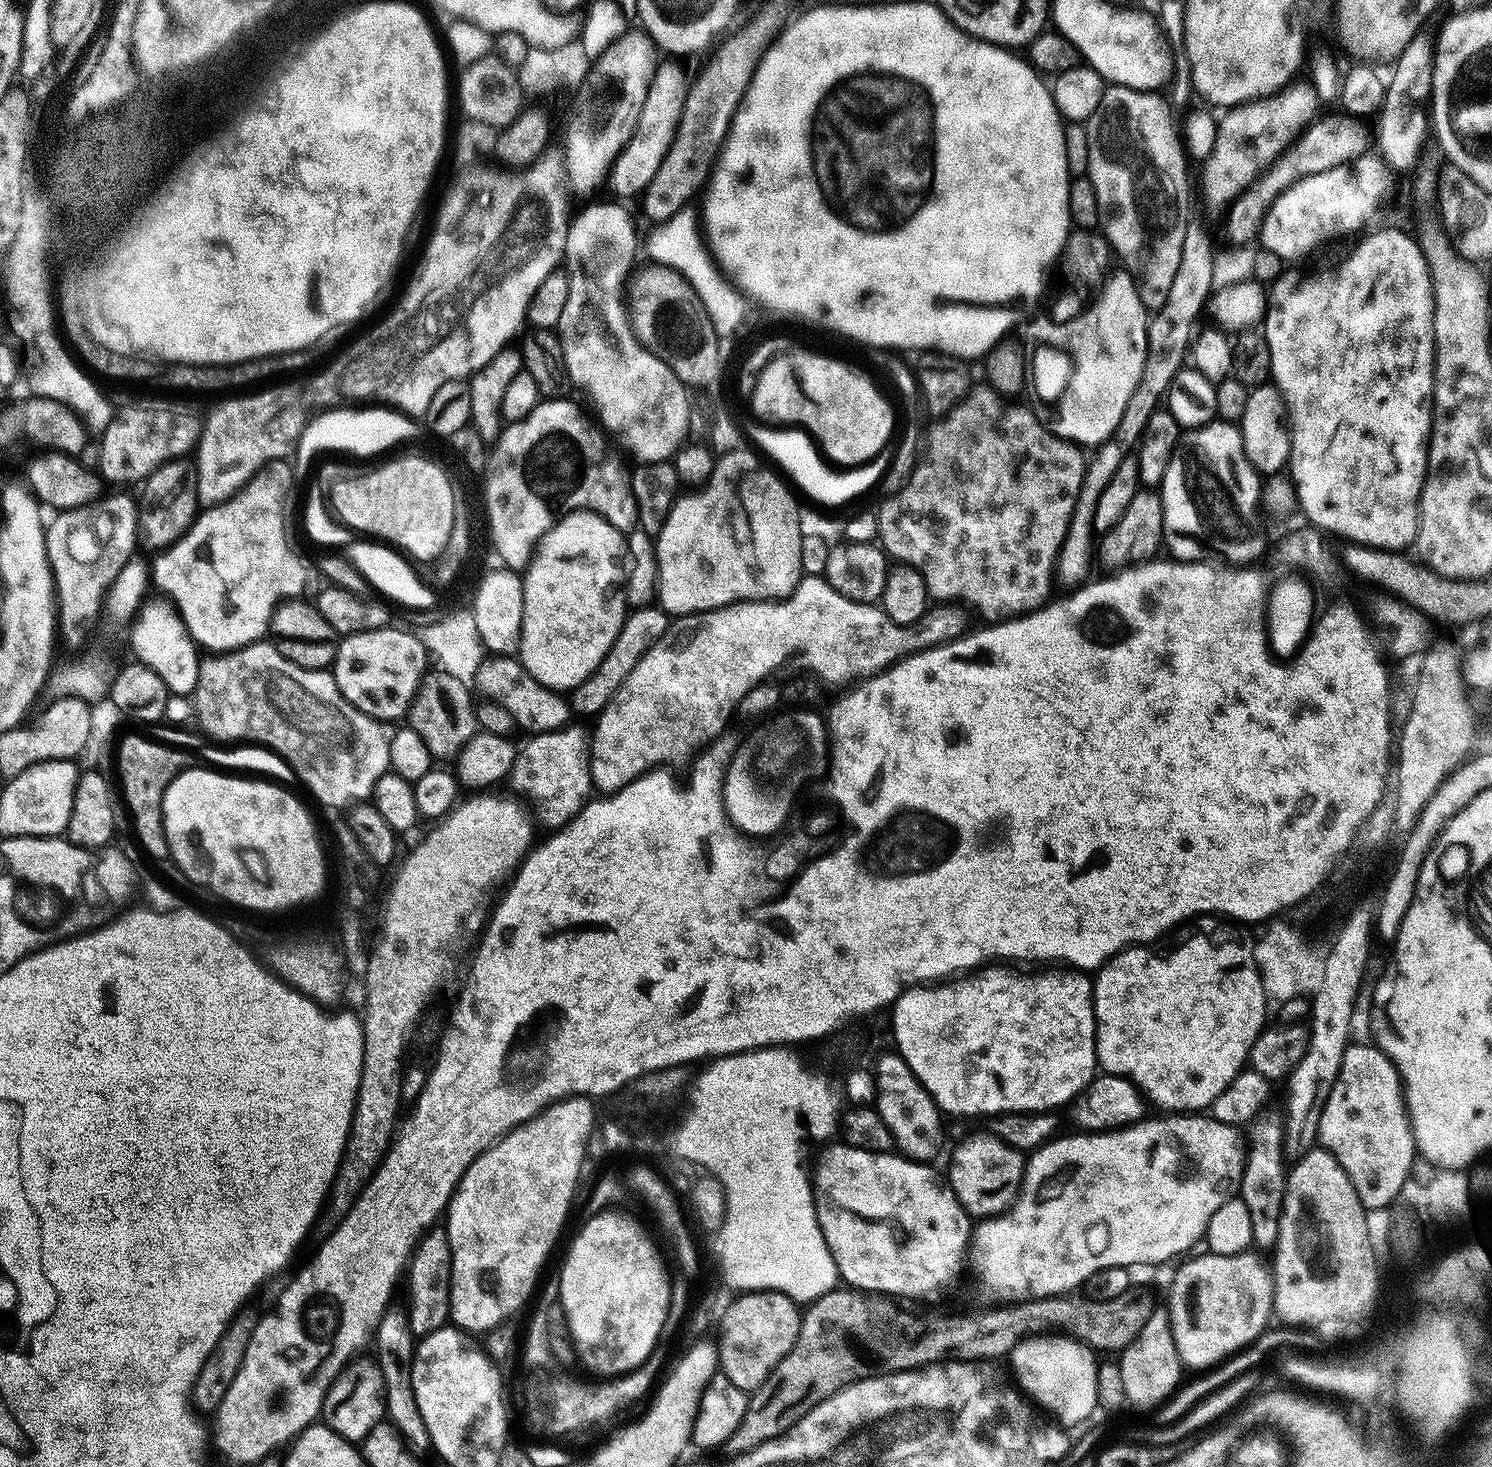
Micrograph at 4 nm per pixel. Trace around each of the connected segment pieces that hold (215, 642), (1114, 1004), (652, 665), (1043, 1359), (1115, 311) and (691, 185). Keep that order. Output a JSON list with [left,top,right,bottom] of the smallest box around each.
[[150,459,308,654],[1095,928,1266,1114],[590,575,933,794],[1010,1334,1098,1430],[1032,270,1149,446],[642,30,760,222]]

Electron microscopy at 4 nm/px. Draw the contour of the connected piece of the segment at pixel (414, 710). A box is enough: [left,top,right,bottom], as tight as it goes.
[407,670,478,762]

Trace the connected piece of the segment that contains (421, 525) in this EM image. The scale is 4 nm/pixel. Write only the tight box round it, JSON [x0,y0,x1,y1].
[330,454,458,561]

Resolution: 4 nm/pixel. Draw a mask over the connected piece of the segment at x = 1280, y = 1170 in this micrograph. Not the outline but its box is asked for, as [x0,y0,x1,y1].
[1238,1111,1286,1249]

